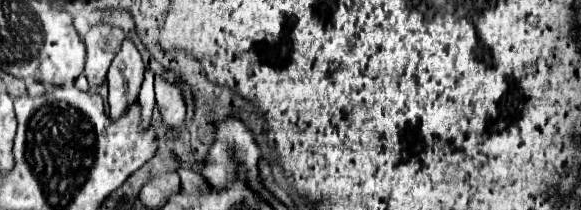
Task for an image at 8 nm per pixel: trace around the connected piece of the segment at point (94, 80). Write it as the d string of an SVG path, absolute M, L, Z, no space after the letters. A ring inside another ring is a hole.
M95 23L85 33L85 45L87 45L87 61L85 61L85 77L89 79L91 89L99 87L105 77L107 69L113 61L113 57L119 53L121 43L125 39L125 33L109 23Z

